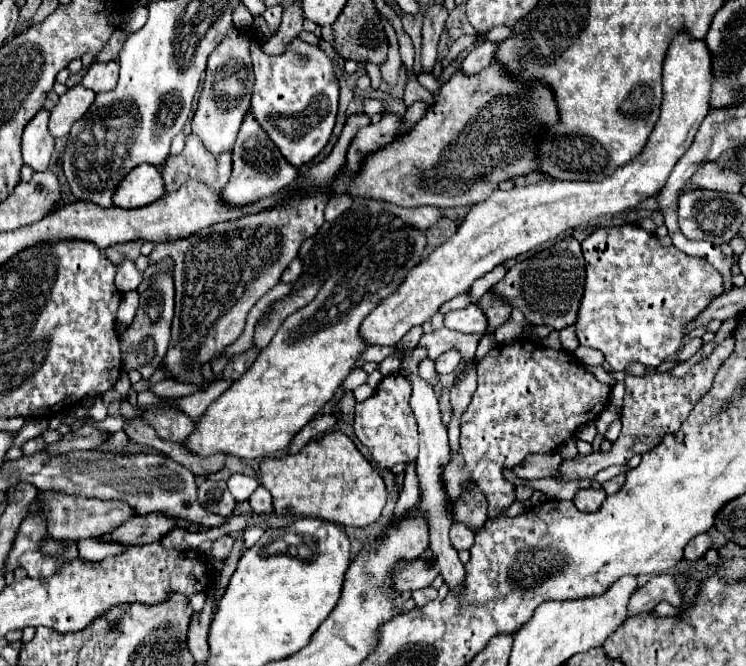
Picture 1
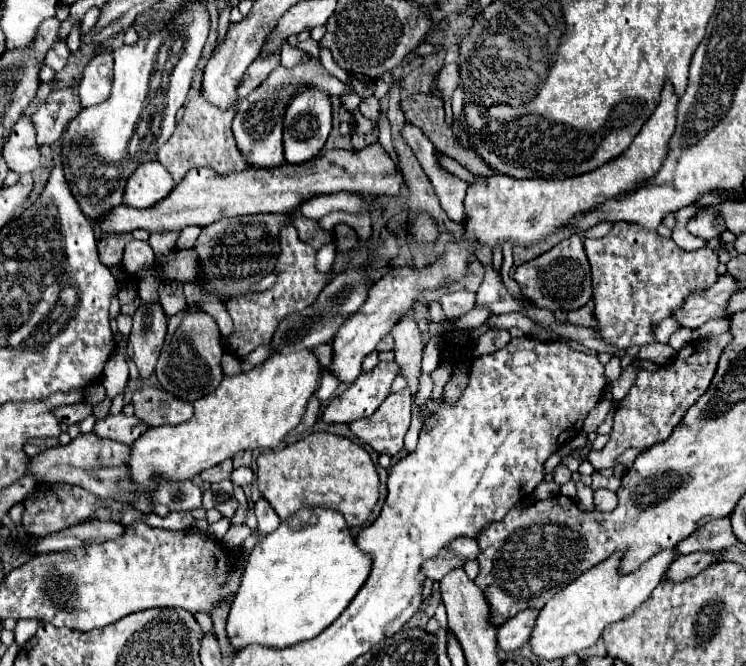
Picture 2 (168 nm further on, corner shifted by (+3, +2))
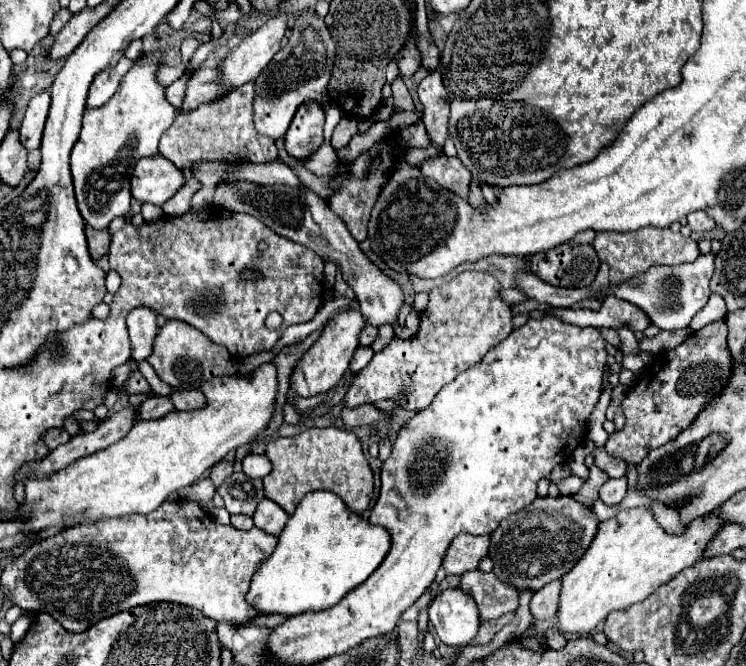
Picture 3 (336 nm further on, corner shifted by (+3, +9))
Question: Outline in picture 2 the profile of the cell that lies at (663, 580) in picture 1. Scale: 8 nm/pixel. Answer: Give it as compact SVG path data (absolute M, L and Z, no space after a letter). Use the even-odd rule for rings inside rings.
M694 552L694 554L688 554L688 556L678 556L670 564L670 568L666 572L666 580L684 582L688 578L694 578L698 572L702 572L714 560L716 560L716 556L710 554L710 552Z

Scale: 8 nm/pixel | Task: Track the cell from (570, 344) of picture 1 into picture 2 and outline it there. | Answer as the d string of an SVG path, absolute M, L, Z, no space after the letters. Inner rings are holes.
M588 302L584 308L570 312L566 322L574 324L574 326L588 326L590 328L590 326L594 326L594 314L592 312L594 312L594 304Z

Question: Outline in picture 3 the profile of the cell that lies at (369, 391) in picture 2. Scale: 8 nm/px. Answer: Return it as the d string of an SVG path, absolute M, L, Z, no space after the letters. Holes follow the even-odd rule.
M464 271L450 283L434 287L428 307L420 313L416 333L408 339L394 335L380 353L374 353L372 361L352 381L344 405L360 407L364 403L394 399L408 411L426 409L444 385L478 363L484 353L512 333L512 305L500 299L500 291L498 279L480 271Z

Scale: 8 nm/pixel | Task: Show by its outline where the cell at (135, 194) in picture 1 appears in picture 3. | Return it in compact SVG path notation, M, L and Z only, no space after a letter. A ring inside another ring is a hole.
M162 155L144 157L132 171L132 197L140 203L164 205L184 185L184 173Z

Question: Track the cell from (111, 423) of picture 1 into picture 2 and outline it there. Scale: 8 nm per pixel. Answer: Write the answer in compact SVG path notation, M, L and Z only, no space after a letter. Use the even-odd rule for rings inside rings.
M140 388L132 396L134 416L140 418L140 422L148 424L150 428L158 428L164 424L176 426L182 422L188 422L194 414L192 404L168 394L160 388Z

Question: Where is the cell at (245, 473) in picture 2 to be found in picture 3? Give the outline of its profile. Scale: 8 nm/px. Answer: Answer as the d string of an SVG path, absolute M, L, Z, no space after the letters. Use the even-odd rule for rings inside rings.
M256 453L246 455L242 459L242 467L244 467L244 473L250 477L266 477L272 471L270 459L266 455L256 455Z

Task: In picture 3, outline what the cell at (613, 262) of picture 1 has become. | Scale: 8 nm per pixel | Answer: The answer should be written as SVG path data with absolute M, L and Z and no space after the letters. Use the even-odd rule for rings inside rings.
M644 227L644 229L632 231L632 233L604 231L604 233L596 233L596 239L592 245L594 245L598 257L610 265L612 283L626 281L626 279L634 277L636 273L650 269L652 265L678 265L684 261L692 261L700 255L698 243L694 239L684 237L682 233L674 233L670 227L664 227L664 229Z

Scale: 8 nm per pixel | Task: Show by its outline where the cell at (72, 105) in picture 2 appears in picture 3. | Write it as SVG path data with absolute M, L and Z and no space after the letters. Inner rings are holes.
M42 91L40 95L32 97L28 107L26 107L24 121L22 121L22 127L20 127L20 143L28 151L40 147L48 109L50 109L50 93L48 91Z

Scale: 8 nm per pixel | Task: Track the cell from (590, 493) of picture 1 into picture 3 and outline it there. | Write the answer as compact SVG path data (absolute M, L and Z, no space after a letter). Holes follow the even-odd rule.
M622 477L622 479L608 479L600 487L600 499L608 507L620 505L622 499L624 499L624 495L626 495L626 477Z

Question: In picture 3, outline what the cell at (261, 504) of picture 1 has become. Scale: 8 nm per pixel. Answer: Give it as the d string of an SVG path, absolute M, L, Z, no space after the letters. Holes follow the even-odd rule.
M262 499L258 503L258 509L252 519L258 529L272 535L280 535L280 529L284 529L284 525L288 523L288 515L270 499Z

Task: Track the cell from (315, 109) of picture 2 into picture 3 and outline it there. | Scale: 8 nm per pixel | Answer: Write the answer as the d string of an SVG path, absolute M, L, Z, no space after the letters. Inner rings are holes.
M314 101L300 105L284 135L286 153L296 159L306 159L314 151L318 151L320 145L324 143L322 127L324 127L322 107Z

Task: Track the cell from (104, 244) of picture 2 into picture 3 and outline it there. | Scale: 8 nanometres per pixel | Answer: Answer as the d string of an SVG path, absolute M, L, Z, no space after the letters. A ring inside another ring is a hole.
M86 227L86 241L88 241L88 253L94 261L104 257L110 247L110 231L94 231L92 227Z

